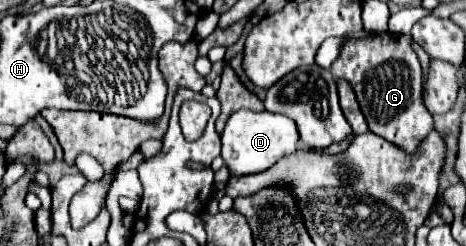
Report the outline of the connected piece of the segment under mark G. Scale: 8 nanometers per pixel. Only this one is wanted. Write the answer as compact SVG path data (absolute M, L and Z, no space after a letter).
M384 32L366 38L350 38L344 42L330 72L352 84L370 132L392 142L406 154L414 154L422 140L434 130L434 118L422 102L420 60L408 34Z

